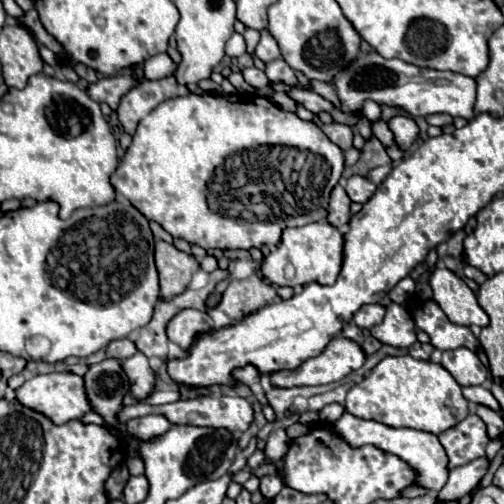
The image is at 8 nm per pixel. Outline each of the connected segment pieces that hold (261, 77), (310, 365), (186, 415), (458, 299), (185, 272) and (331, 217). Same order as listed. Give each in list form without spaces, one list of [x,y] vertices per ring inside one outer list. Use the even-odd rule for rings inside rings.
[[[256,67],[244,69],[242,75],[244,75],[246,83],[250,83],[250,85],[256,87],[256,89],[264,89],[264,87],[268,85],[268,77],[264,75],[264,71],[260,71],[260,69],[256,69]]]
[[[336,337],[328,343],[324,353],[304,361],[294,371],[272,373],[270,379],[276,387],[296,387],[296,385],[326,385],[344,379],[352,371],[360,369],[366,361],[366,353],[360,343],[348,337]]]
[[[198,397],[198,399],[188,399],[188,401],[176,401],[168,405],[148,405],[145,403],[136,403],[130,406],[124,406],[118,414],[121,423],[126,424],[130,419],[142,417],[148,414],[160,413],[164,415],[170,423],[174,425],[194,425],[200,427],[212,427],[212,429],[228,429],[232,433],[236,431],[246,431],[252,421],[254,421],[254,409],[252,405],[242,399],[242,397]]]
[[[434,269],[430,277],[430,287],[434,291],[434,301],[440,305],[440,309],[448,315],[452,323],[464,327],[488,327],[490,319],[480,307],[474,291],[452,271]]]
[[[160,239],[156,241],[154,255],[160,273],[160,297],[164,301],[170,301],[188,287],[192,275],[200,269],[198,261],[192,255],[182,253],[174,245],[164,243]]]
[[[336,185],[336,189],[332,191],[332,201],[330,201],[330,213],[328,213],[328,223],[334,225],[336,229],[340,229],[340,233],[346,233],[350,229],[350,197],[346,195],[346,191]]]

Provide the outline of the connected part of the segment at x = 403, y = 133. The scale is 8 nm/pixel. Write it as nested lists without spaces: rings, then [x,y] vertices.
[[[406,115],[394,117],[394,119],[388,123],[388,127],[392,129],[392,133],[394,133],[400,149],[408,149],[408,147],[416,141],[416,137],[418,137],[418,127],[416,127],[416,123],[414,123],[410,117],[406,117]]]

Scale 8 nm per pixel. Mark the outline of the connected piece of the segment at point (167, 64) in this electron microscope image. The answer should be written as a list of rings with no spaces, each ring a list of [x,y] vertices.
[[[160,53],[160,55],[156,55],[156,57],[150,57],[150,59],[144,63],[142,79],[158,81],[158,79],[164,79],[164,77],[174,75],[176,69],[178,69],[178,63],[174,63],[168,53]]]

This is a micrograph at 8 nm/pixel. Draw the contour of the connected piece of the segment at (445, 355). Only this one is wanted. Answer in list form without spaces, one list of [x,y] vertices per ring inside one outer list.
[[[458,347],[454,351],[440,351],[438,363],[446,367],[462,387],[482,385],[488,379],[488,369],[482,365],[478,355],[468,347]]]

